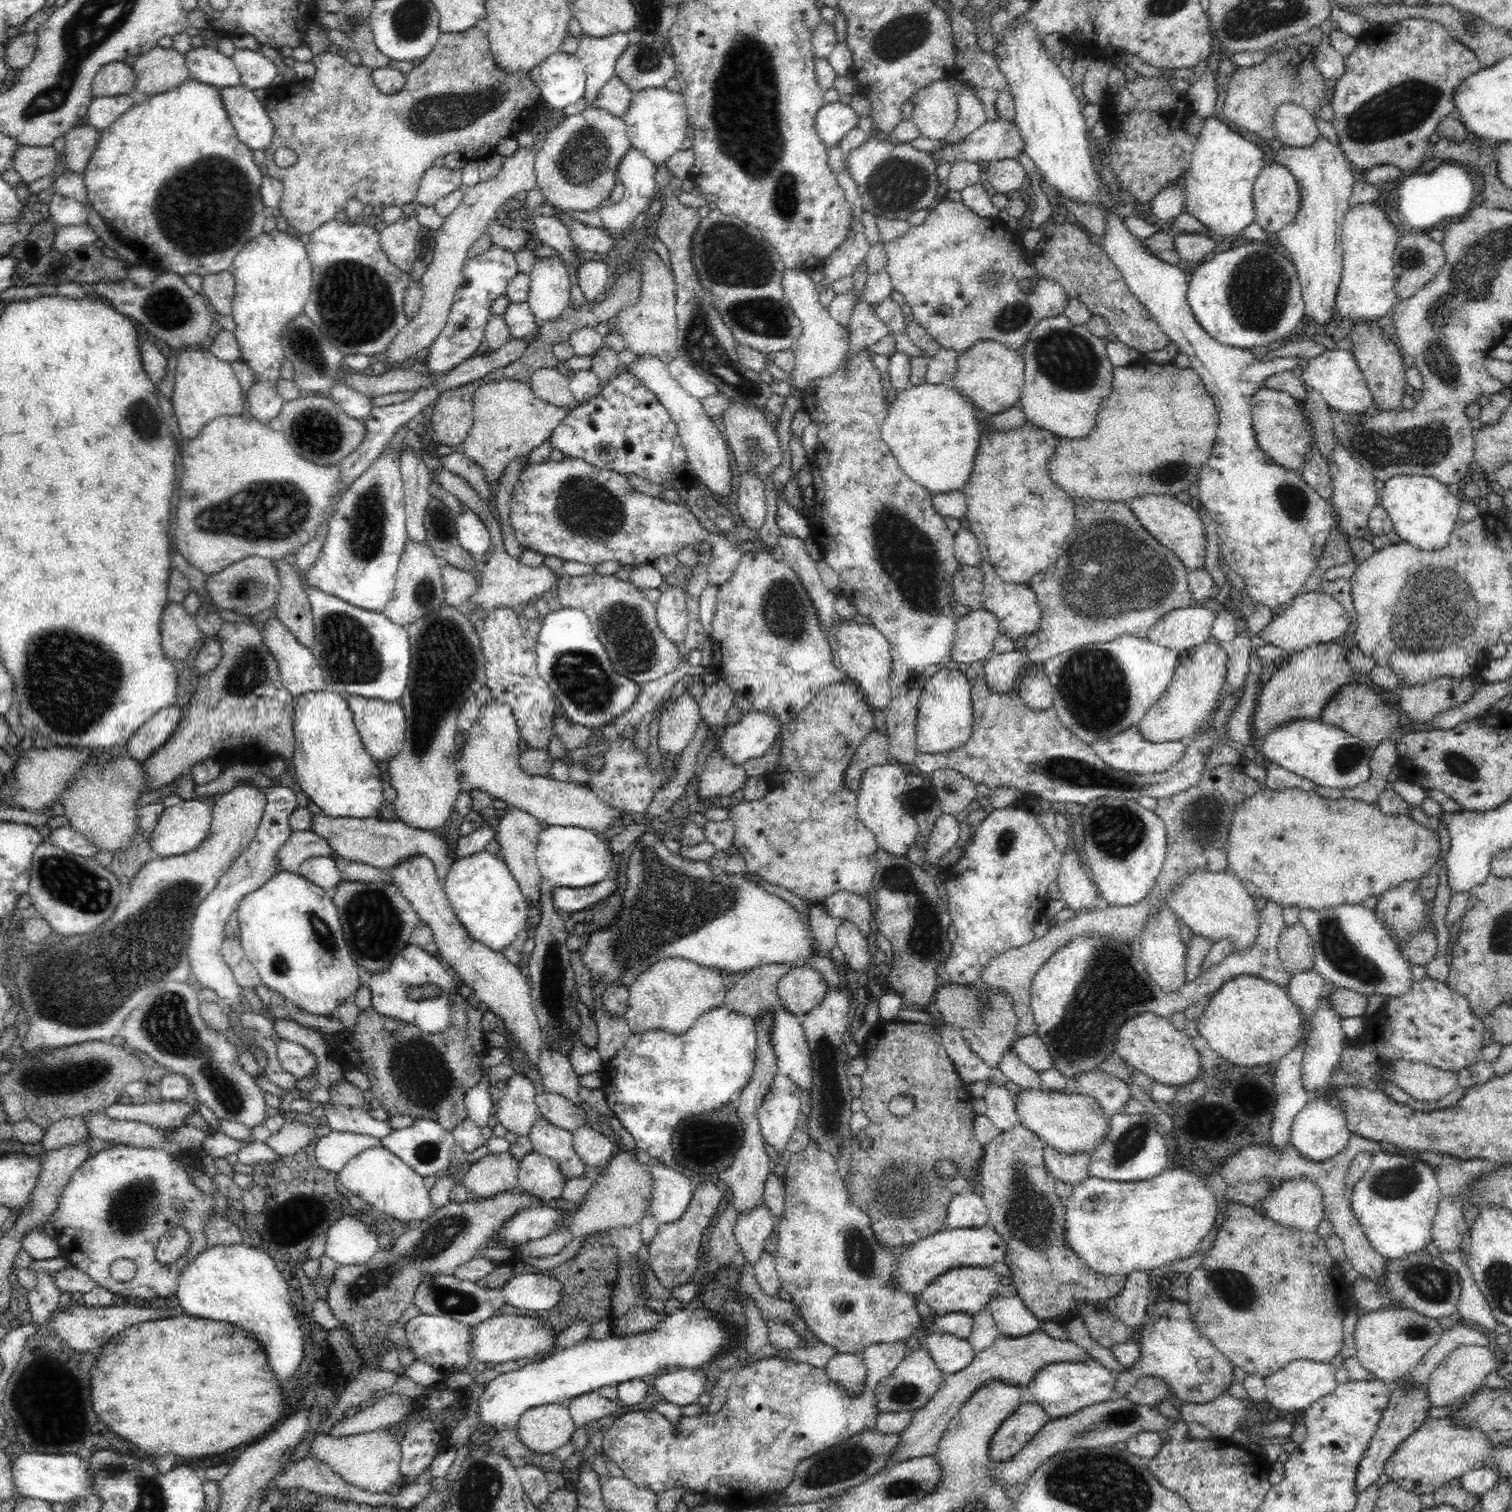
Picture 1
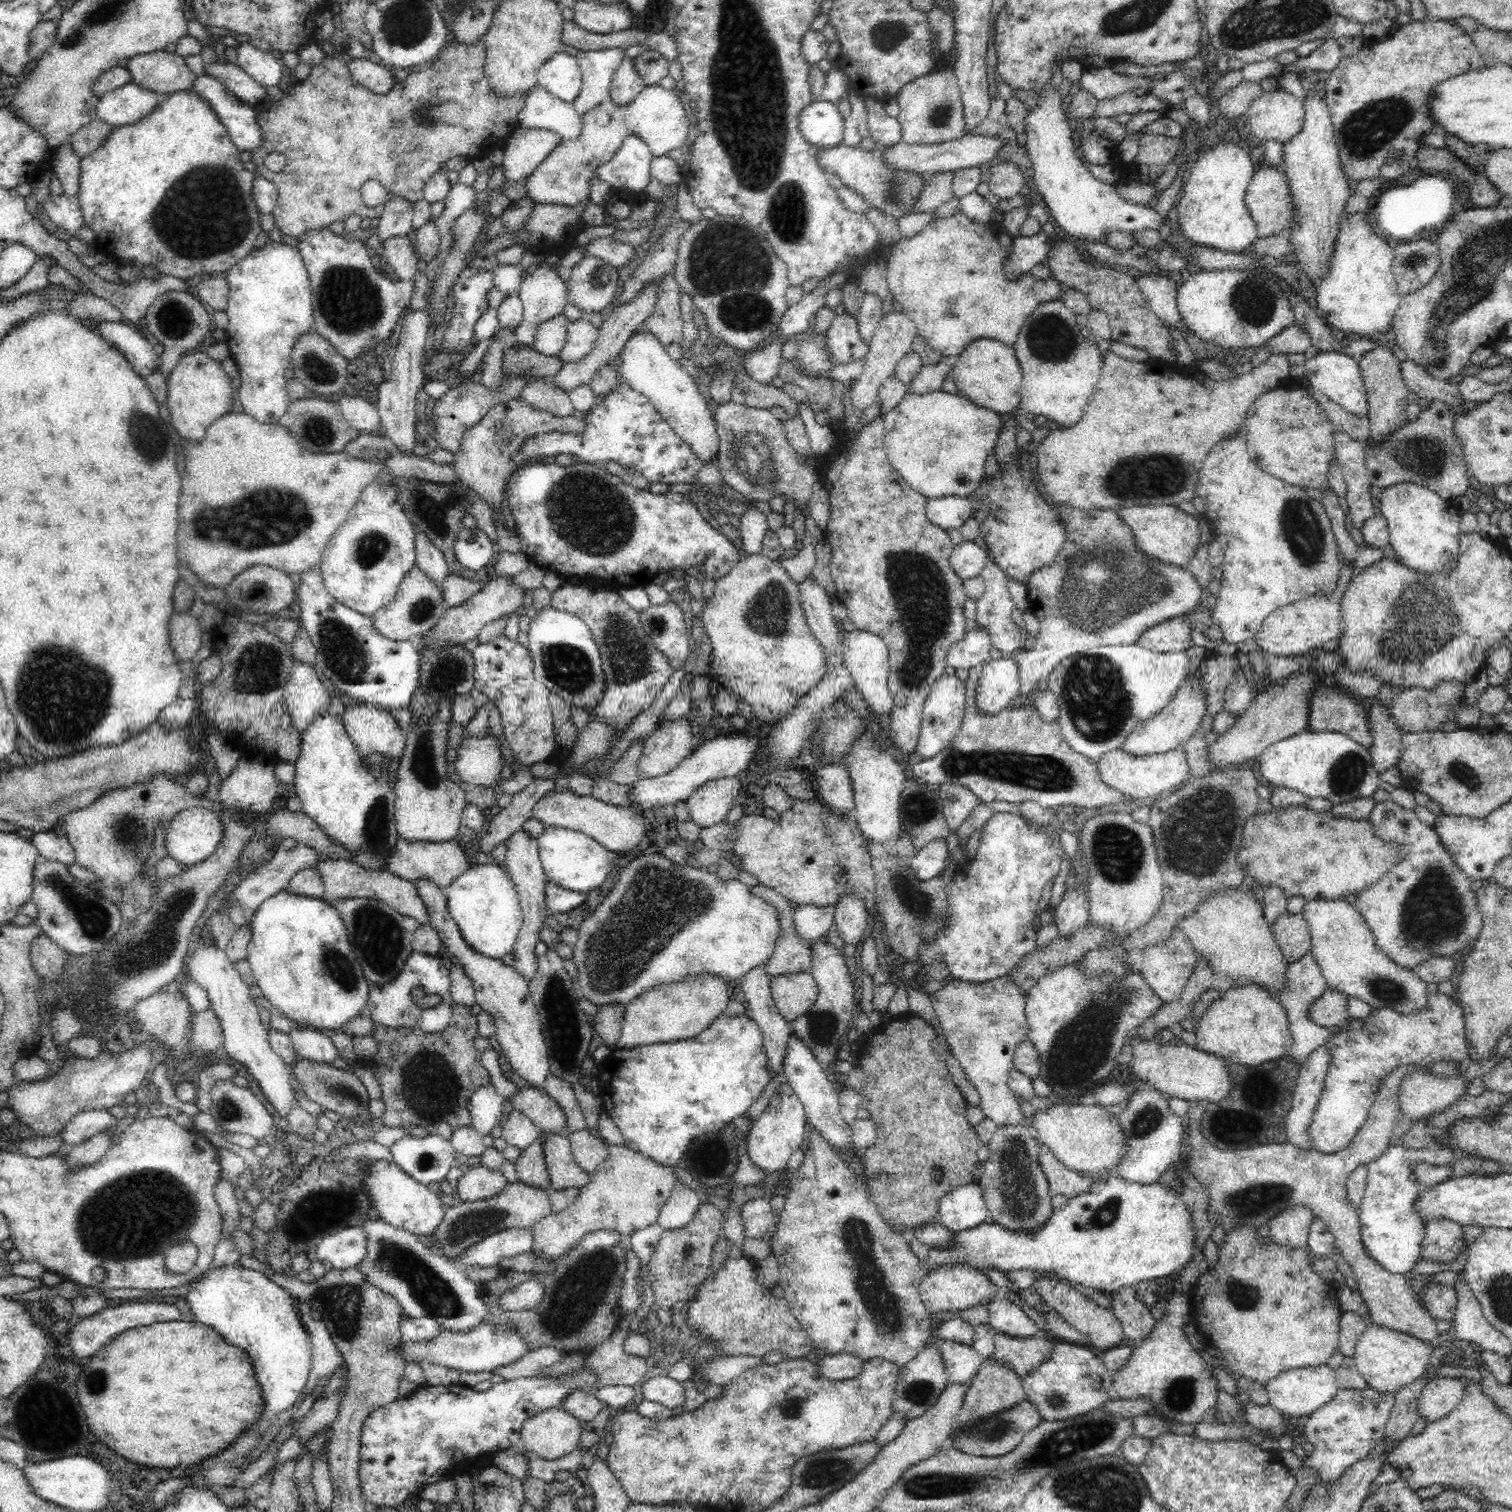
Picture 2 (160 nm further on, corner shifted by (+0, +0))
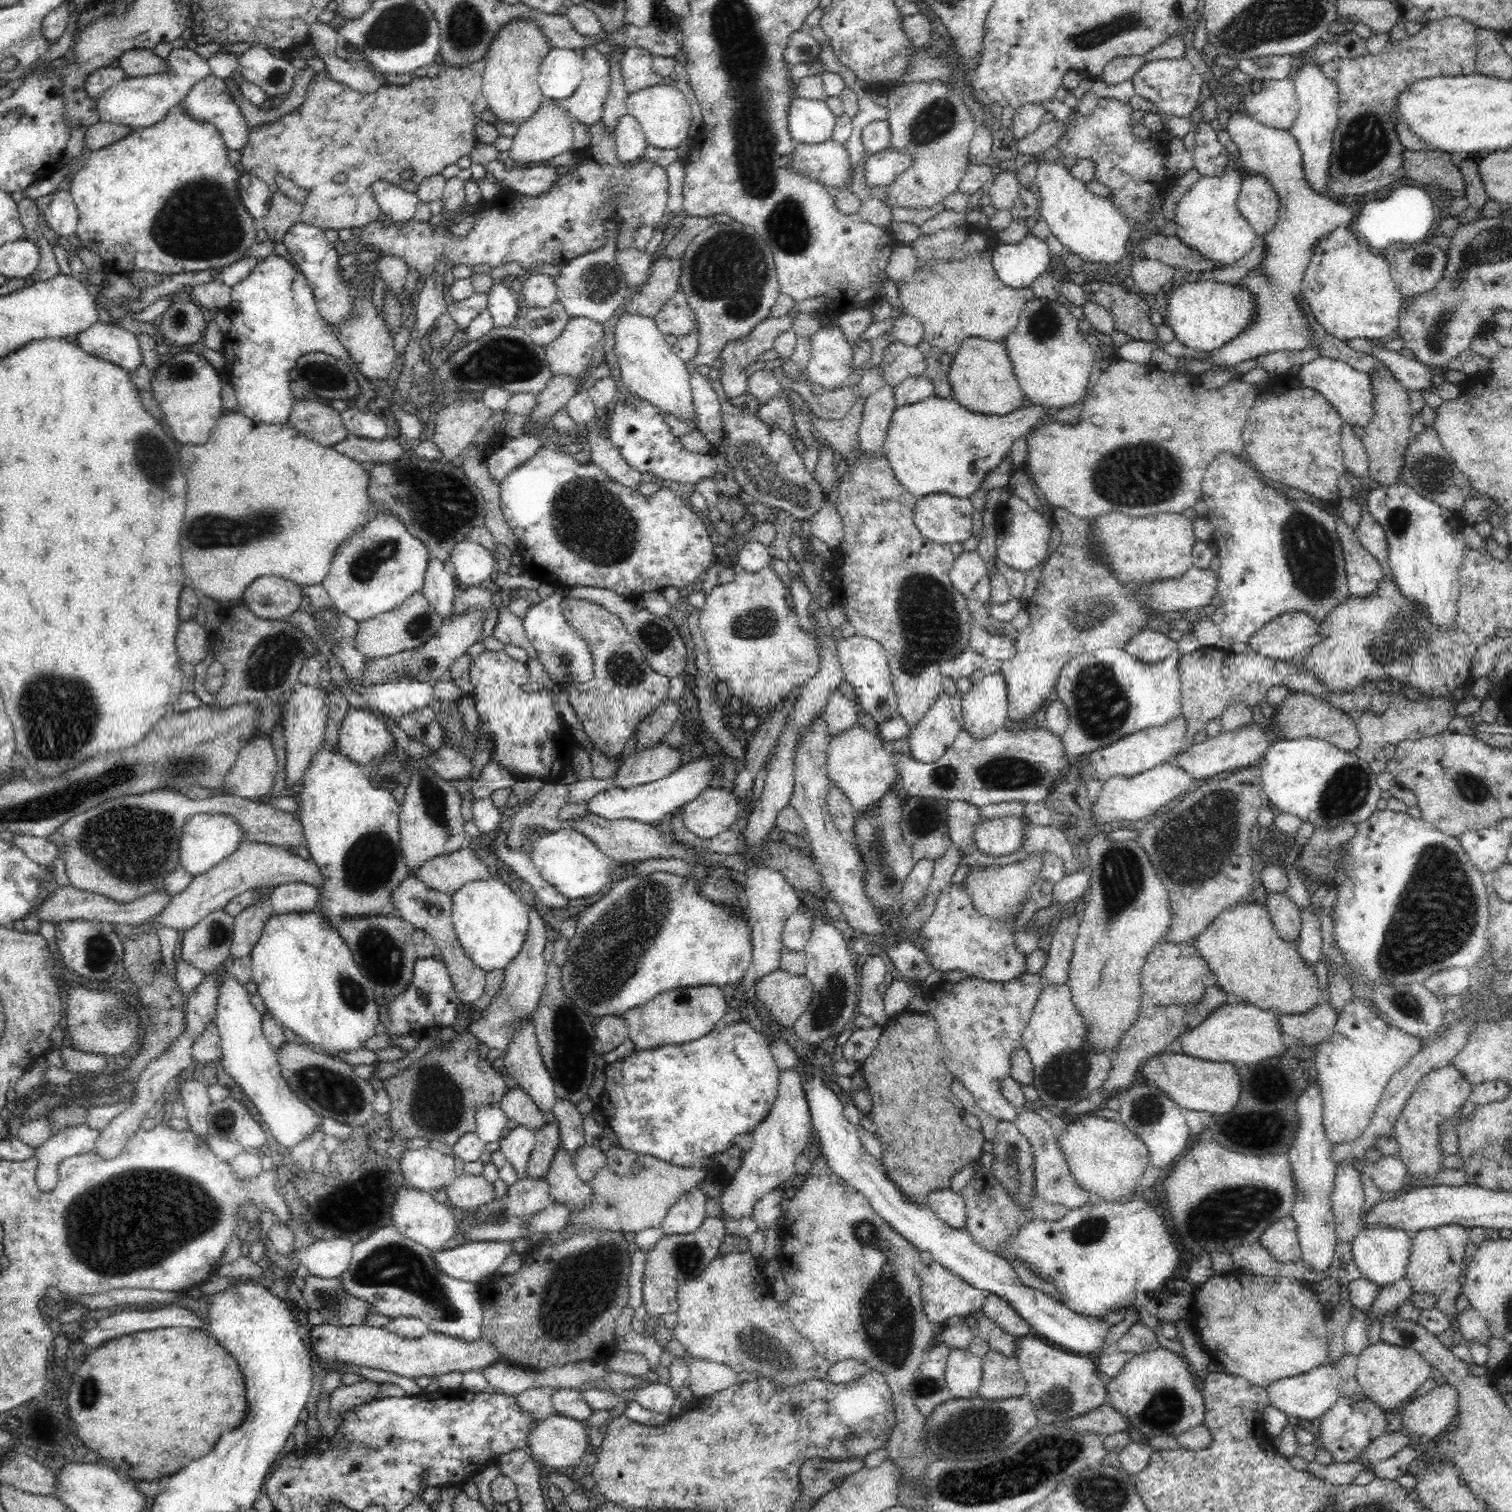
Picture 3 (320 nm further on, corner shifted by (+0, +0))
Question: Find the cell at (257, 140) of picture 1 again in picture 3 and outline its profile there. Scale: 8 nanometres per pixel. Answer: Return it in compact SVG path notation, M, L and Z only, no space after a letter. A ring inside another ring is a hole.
M211 74L197 82L180 104L180 108L181 112L194 119L195 122L200 121L202 124L212 124L216 127L228 151L240 151L247 144L250 129L240 114L238 104L232 95L224 89L223 83L217 80L214 75Z

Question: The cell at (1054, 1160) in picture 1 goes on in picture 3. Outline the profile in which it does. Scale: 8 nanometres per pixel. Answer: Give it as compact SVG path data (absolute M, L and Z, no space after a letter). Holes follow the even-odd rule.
M1028 1109L1018 1111L1013 1124L1026 1137L1026 1141L1030 1143L1033 1155L1033 1172L1031 1172L1031 1176L1034 1179L1034 1194L1050 1204L1062 1205L1066 1207L1066 1210L1077 1209L1085 1205L1089 1201L1088 1193L1080 1188L1074 1175L1070 1173L1070 1167L1068 1167L1068 1163L1066 1163L1066 1159L1062 1155L1062 1150L1054 1137L1050 1124L1037 1113Z

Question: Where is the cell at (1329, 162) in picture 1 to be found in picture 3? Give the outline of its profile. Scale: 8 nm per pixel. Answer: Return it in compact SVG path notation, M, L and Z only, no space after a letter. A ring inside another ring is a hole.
M1304 63L1298 70L1296 74L1292 76L1295 93L1299 102L1299 113L1296 117L1294 124L1290 128L1290 133L1294 136L1294 139L1300 145L1300 151L1302 151L1302 163L1304 163L1304 175L1308 184L1312 186L1312 189L1324 197L1329 197L1327 194L1326 184L1328 184L1328 175L1329 175L1329 165L1330 165L1330 156L1332 153L1332 142L1333 135L1338 127L1338 113L1339 113L1339 88L1335 83L1335 80L1328 78L1324 73L1323 69L1317 64L1312 65L1311 63Z

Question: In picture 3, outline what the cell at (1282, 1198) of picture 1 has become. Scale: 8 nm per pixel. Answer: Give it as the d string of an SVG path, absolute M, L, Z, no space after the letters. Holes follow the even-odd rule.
M1290 1215L1264 1227L1259 1242L1281 1264L1295 1262L1300 1257L1296 1223Z

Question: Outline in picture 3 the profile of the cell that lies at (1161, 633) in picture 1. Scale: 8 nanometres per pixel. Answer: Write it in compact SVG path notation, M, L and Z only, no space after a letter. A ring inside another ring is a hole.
M1147 629L1136 634L1123 648L1129 656L1142 663L1159 663L1177 651L1177 642L1162 632Z

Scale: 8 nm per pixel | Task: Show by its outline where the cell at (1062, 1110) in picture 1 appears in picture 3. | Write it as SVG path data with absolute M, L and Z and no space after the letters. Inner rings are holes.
M1086 1115L1065 1119L1066 1134L1057 1140L1062 1150L1062 1155L1070 1167L1070 1173L1074 1175L1077 1184L1087 1193L1094 1192L1104 1201L1118 1202L1120 1199L1131 1197L1140 1186L1142 1175L1150 1167L1150 1151L1134 1132L1125 1125L1115 1124L1112 1120Z

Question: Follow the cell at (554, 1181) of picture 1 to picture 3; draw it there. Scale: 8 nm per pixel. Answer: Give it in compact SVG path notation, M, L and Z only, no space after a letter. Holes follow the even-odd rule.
M550 1117L550 1122L535 1130L535 1141L536 1146L528 1162L528 1176L545 1178L556 1158L556 1152L562 1148L558 1120Z

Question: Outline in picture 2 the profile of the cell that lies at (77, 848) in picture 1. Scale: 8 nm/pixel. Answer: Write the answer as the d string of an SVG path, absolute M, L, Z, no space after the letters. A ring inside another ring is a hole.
M54 830L34 833L29 839L39 856L69 865L74 863L74 849L66 837L58 836Z

